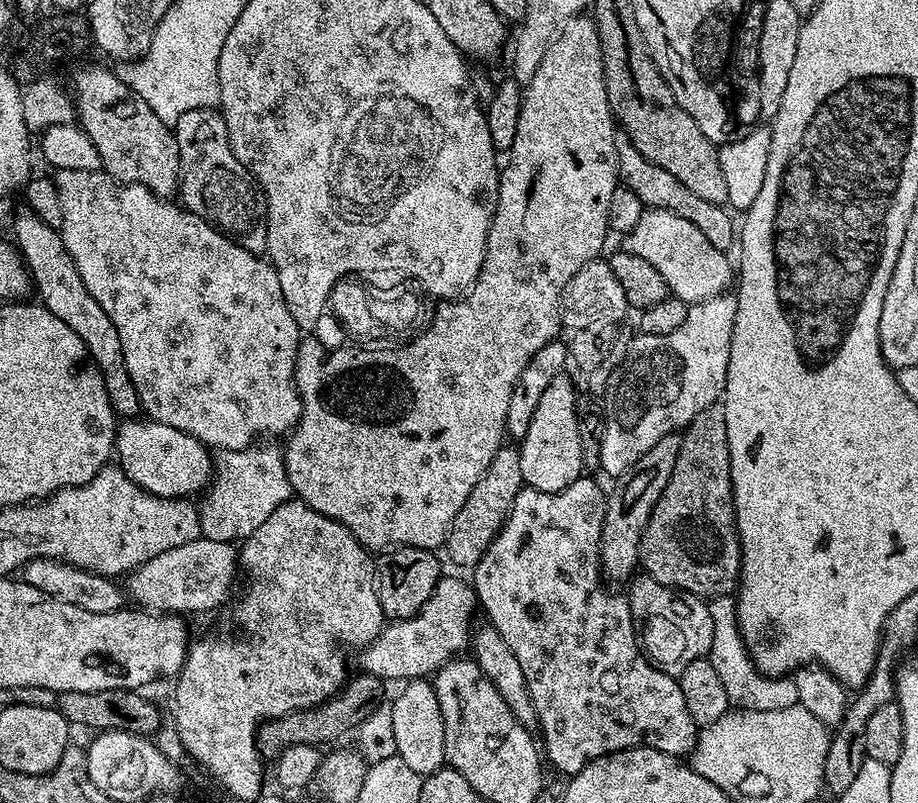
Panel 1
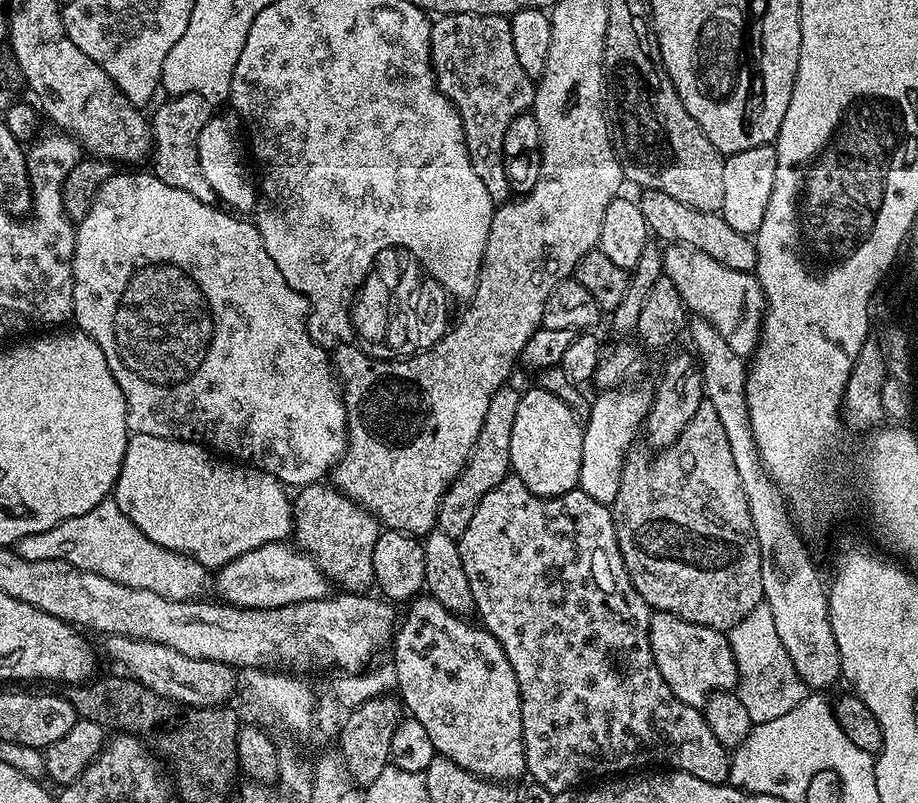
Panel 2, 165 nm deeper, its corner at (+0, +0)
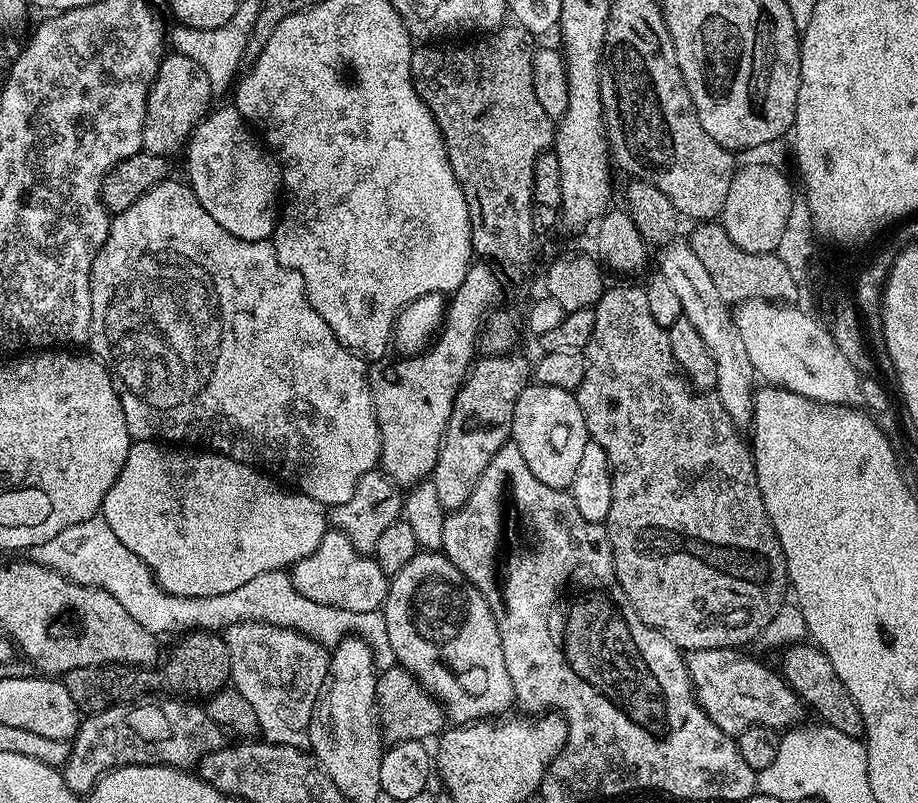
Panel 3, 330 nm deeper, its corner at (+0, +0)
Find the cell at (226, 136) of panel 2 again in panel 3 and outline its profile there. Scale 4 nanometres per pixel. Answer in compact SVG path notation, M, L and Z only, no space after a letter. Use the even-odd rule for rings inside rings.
M234 106L218 108L209 111L188 138L187 183L198 198L198 202L202 202L202 210L206 210L206 214L210 214L210 218L214 218L214 222L218 222L222 230L230 230L234 238L243 240L268 240L276 229L277 220L280 219L284 169L280 167L279 159L261 143L257 133L238 109Z

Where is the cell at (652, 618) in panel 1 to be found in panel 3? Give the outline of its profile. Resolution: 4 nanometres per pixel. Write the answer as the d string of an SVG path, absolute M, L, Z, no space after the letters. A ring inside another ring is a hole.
M707 648L706 650L694 650L687 653L688 677L692 683L692 690L696 703L702 706L702 710L726 735L733 738L746 731L748 728L757 726L769 730L787 730L799 725L800 720L806 713L805 705L799 696L789 688L779 671L766 668L759 664L752 656L743 656L743 651L735 648Z

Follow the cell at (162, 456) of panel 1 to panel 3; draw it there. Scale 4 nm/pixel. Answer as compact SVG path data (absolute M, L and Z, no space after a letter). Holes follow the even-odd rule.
M138 440L133 443L122 466L122 474L118 474L114 486L110 486L110 494L106 494L102 518L110 526L110 530L114 530L115 536L122 541L122 546L126 546L126 550L134 550L134 554L138 554L138 558L146 562L160 588L175 596L230 594L230 590L238 590L238 586L250 582L250 578L255 578L257 574L266 574L270 570L291 569L293 564L297 564L299 560L318 550L322 538L330 530L330 516L325 505L319 504L305 492L293 490L277 482L261 469L252 468L248 464L233 460L231 456L221 456L220 453L211 450L181 450L179 447L154 440Z

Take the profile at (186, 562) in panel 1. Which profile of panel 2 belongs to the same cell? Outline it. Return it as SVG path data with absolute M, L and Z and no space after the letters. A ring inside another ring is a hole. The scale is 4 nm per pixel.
M288 542L258 546L238 558L234 558L228 564L221 565L215 575L217 575L216 588L220 591L219 599L237 608L281 608L298 602L322 600L330 592L330 581L323 570L312 561L307 552Z

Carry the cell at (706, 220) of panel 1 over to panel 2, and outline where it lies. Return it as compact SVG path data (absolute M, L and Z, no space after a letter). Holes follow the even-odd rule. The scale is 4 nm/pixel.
M644 190L639 193L638 203L642 218L648 225L653 237L661 236L664 242L684 244L687 248L702 250L702 254L710 254L714 262L722 262L722 266L730 266L730 270L752 272L756 266L756 242L752 236L738 234L727 224L724 217L714 212L703 212L686 206L686 202L674 202L670 194L662 194L658 190Z

